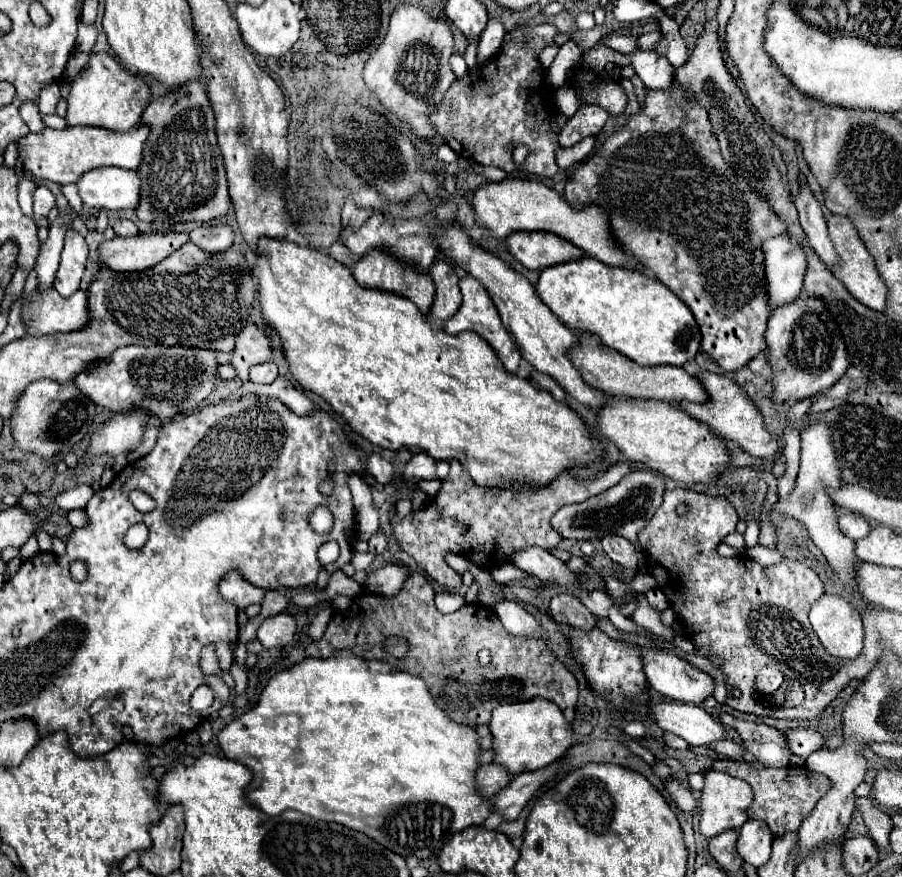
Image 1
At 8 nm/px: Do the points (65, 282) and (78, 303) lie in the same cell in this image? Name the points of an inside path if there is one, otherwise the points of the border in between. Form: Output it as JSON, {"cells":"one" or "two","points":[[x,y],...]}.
{"cells":"two","points":[[53,288],[56,288],[56,291],[58,291],[58,293],[62,297],[67,298],[71,297],[76,291],[79,291],[79,288]]}

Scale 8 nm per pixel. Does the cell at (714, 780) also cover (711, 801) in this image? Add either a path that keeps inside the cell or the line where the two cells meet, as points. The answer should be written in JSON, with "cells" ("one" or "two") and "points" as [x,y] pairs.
{"cells":"one","points":[[714,791]]}

